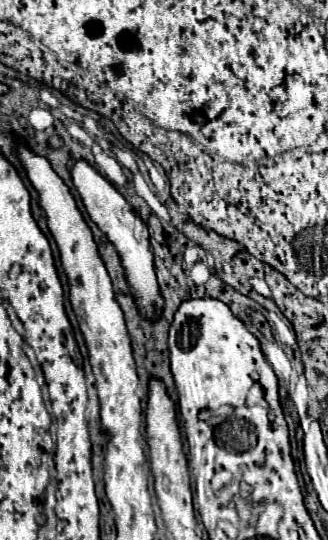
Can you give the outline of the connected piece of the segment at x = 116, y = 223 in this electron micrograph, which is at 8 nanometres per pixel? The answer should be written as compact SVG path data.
M78 159L72 165L70 175L72 175L74 187L78 189L78 195L84 203L90 219L114 243L114 247L122 259L122 265L126 269L126 279L130 283L130 287L136 291L138 309L144 313L146 319L158 319L164 301L158 293L158 283L156 283L156 273L154 273L154 257L152 257L150 241L148 241L148 227L142 223L142 229L138 229L140 227L138 213L132 209L130 203L126 203L122 193L106 177L102 177L86 159Z

